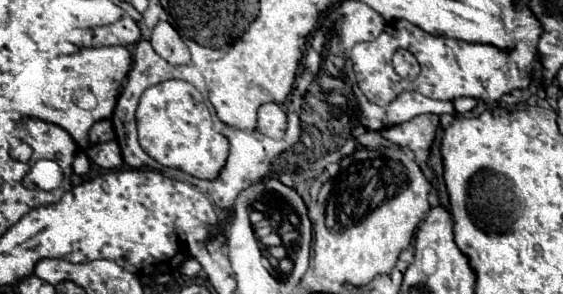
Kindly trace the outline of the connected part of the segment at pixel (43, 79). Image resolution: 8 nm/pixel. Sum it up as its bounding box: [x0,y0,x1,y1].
[16,45,132,145]

